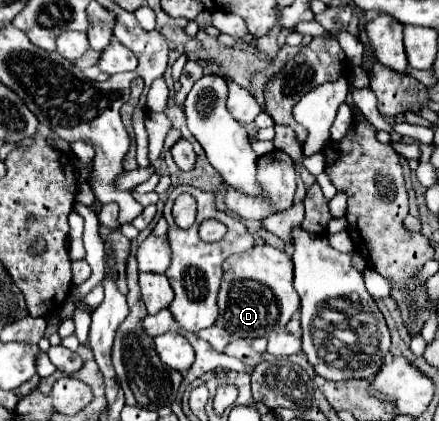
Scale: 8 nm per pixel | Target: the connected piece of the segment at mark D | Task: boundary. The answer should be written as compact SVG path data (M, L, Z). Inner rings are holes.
M255 245L245 253L227 257L223 261L223 281L217 305L217 323L233 337L267 337L271 331L283 329L293 313L299 311L299 295L293 289L291 257L271 245Z

